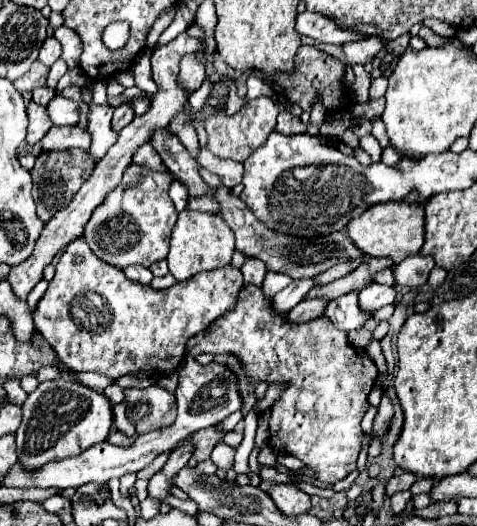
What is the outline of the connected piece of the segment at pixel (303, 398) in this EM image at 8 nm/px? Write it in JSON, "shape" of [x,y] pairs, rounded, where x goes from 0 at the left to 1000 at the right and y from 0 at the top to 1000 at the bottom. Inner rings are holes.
{"shape":[[[524,544],[503,555],[499,578],[486,593],[457,605],[436,627],[398,643],[398,650],[390,654],[390,669],[398,677],[411,677],[419,669],[486,669],[507,684],[516,711],[532,726],[604,726],[600,745],[570,772],[562,844],[574,859],[629,871],[646,890],[658,894],[662,909],[675,920],[704,920],[746,890],[759,833],[755,798],[771,776],[771,749],[792,719],[792,703],[771,669],[759,662],[738,662],[725,646],[725,631],[713,631],[692,612],[692,605],[671,601],[642,616],[600,616],[595,601],[570,593],[566,570],[553,567],[549,551]]]}

